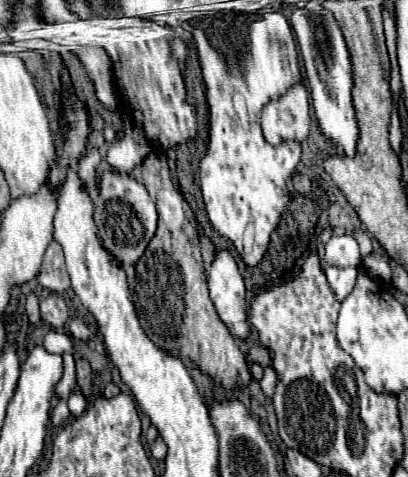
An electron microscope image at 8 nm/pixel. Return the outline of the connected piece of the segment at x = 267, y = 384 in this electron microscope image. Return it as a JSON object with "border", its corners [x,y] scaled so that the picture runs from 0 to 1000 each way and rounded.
{"border":[[[659,767],[659,771],[650,771],[645,797],[640,797],[640,813],[645,813],[645,826],[650,826],[654,834],[669,830],[669,822],[674,822],[674,805],[679,805],[679,784],[674,784],[674,776]]]}

